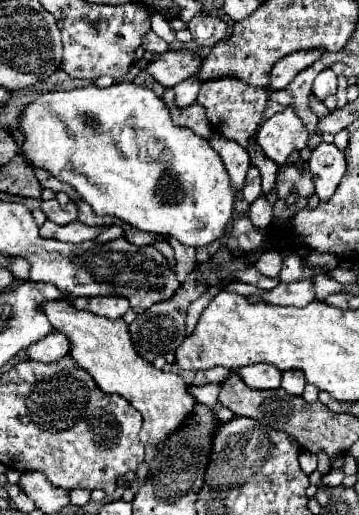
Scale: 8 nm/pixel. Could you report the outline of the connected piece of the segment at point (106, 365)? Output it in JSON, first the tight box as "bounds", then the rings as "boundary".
{"bounds":[44,302,196,444],"boundary":[[[46,302],[44,312],[56,332],[68,336],[72,344],[70,356],[96,380],[98,388],[108,394],[124,396],[142,414],[142,444],[162,444],[186,422],[186,418],[190,418],[196,398],[186,390],[186,382],[174,372],[154,368],[138,352],[134,352],[128,326],[122,318],[108,320],[84,310],[76,310],[70,302]]]}

